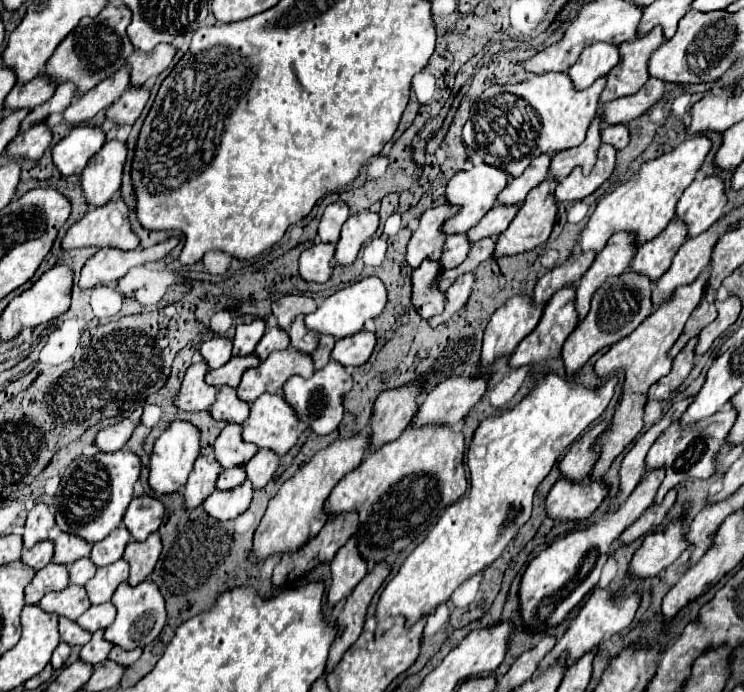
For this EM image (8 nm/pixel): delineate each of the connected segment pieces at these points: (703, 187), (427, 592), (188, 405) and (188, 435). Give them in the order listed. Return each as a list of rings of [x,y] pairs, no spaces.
[[[716,176],[696,178],[678,200],[674,220],[684,222],[688,238],[694,238],[708,230],[724,214],[724,206],[724,182]]]
[[[548,374],[542,378],[530,394],[512,410],[508,410],[504,416],[490,416],[476,428],[470,448],[468,448],[468,470],[470,470],[470,490],[452,506],[446,508],[446,512],[440,516],[436,526],[430,530],[426,540],[418,544],[410,556],[400,566],[398,574],[386,584],[384,592],[380,594],[380,600],[376,604],[376,630],[374,638],[380,638],[386,628],[390,628],[390,618],[396,614],[406,618],[406,626],[414,626],[420,618],[428,616],[434,608],[440,604],[446,604],[452,596],[452,592],[472,578],[474,574],[486,570],[504,548],[510,544],[510,540],[518,534],[520,526],[524,526],[532,512],[532,498],[538,488],[538,484],[544,480],[544,476],[552,470],[558,456],[584,432],[588,424],[592,424],[608,406],[616,378],[610,378],[604,386],[596,390],[588,390],[580,384],[564,382],[556,374]]]
[[[200,360],[186,370],[180,394],[174,400],[178,408],[188,410],[188,412],[208,410],[216,402],[216,388],[204,382],[206,372],[208,372],[206,360]]]
[[[174,420],[172,426],[154,444],[154,450],[150,456],[150,476],[148,476],[150,488],[158,496],[180,490],[186,484],[190,472],[194,470],[194,462],[198,454],[200,454],[200,430],[190,422]]]

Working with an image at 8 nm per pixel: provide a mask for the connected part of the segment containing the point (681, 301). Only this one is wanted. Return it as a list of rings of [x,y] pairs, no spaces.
[[[704,270],[698,280],[694,280],[690,286],[682,286],[682,290],[678,290],[678,294],[674,294],[674,298],[670,300],[670,304],[662,306],[662,310],[654,310],[632,334],[628,334],[626,338],[622,338],[620,342],[616,342],[602,358],[598,358],[598,362],[594,364],[594,372],[600,378],[608,378],[610,374],[616,372],[624,372],[624,386],[622,386],[622,400],[616,406],[616,412],[612,416],[610,426],[598,436],[596,440],[596,448],[600,450],[598,460],[592,468],[590,480],[602,480],[602,476],[608,472],[610,464],[614,462],[614,458],[636,438],[636,434],[642,430],[642,414],[644,414],[644,404],[646,404],[646,394],[650,384],[654,384],[656,380],[660,380],[662,376],[666,376],[672,368],[672,358],[668,358],[668,350],[670,346],[676,342],[676,338],[682,334],[686,320],[690,318],[690,314],[694,312],[694,308],[698,306],[702,294],[704,294],[704,286],[708,280],[708,270]]]

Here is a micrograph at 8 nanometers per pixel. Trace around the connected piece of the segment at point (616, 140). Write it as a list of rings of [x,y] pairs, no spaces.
[[[610,124],[606,130],[602,130],[602,142],[608,142],[616,146],[616,150],[622,150],[630,142],[630,128],[626,124]]]

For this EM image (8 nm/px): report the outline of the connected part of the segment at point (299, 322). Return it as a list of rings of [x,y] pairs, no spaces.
[[[300,314],[292,326],[290,326],[290,346],[296,350],[306,350],[308,354],[314,352],[314,348],[318,346],[318,334],[310,332],[308,326],[304,324],[304,316]]]

